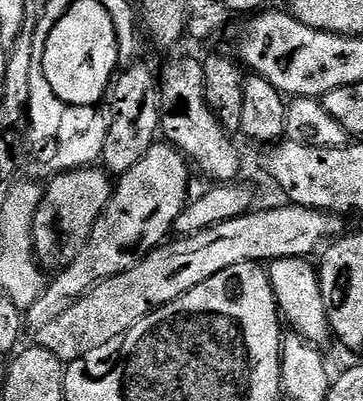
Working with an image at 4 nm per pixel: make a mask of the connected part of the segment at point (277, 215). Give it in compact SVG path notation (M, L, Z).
M281 203L278 209L259 209L244 213L243 216L231 219L227 223L212 225L210 229L204 229L190 237L177 237L170 240L154 249L148 257L142 257L141 262L128 269L126 273L120 273L114 277L108 277L106 281L99 282L94 289L90 289L88 293L70 303L57 319L47 323L42 329L36 330L36 344L42 349L51 351L51 355L55 355L63 363L74 361L80 357L88 358L89 353L111 344L113 340L114 344L118 339L124 337L127 330L135 323L139 323L139 319L152 313L154 309L159 309L162 305L179 299L187 291L199 287L199 283L211 279L211 275L219 275L219 271L223 271L227 267L235 267L235 263L247 263L248 261L268 263L292 257L309 259L312 258L312 253L314 252L314 256L326 242L342 236L343 233L342 218L336 213L323 209L305 209L302 205L288 203Z

